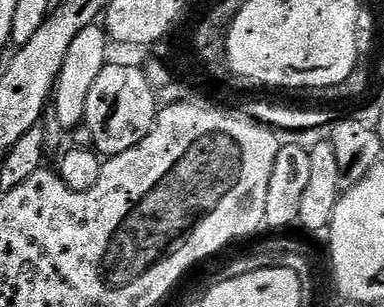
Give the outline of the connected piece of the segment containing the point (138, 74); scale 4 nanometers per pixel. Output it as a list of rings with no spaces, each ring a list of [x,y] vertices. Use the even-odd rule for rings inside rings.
[[[106,64],[104,71],[100,71],[100,76],[96,78],[96,83],[92,83],[84,122],[88,130],[92,131],[94,152],[108,158],[136,147],[136,143],[140,143],[140,139],[144,139],[148,131],[152,131],[159,108],[145,68]]]

